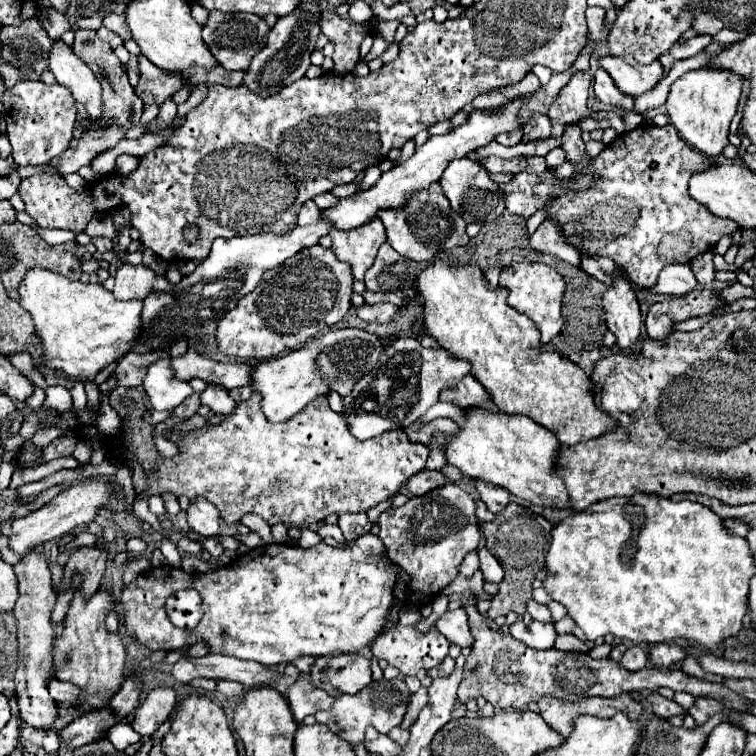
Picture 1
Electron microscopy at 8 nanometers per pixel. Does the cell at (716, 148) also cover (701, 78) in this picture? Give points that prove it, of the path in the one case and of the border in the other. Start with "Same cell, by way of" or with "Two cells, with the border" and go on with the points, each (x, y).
Same cell, by way of (714, 128), (697, 113)

